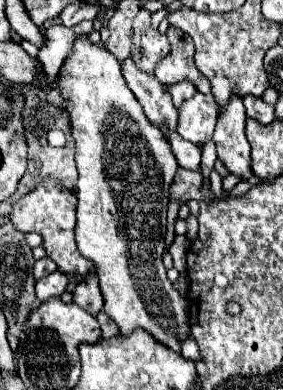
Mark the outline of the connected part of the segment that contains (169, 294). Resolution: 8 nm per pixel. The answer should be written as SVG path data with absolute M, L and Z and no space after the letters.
M82 36L68 54L60 76L62 78L58 80L58 86L70 100L68 114L72 118L72 134L76 140L78 208L74 234L78 252L96 264L100 290L104 296L104 312L114 324L118 324L120 336L128 336L142 328L154 340L180 354L182 342L190 334L188 302L172 286L162 264L162 252L166 250L166 210L170 200L168 190L178 170L178 162L170 150L168 140L144 116L142 106L122 78L120 62L108 50L98 44L90 44L86 36Z

